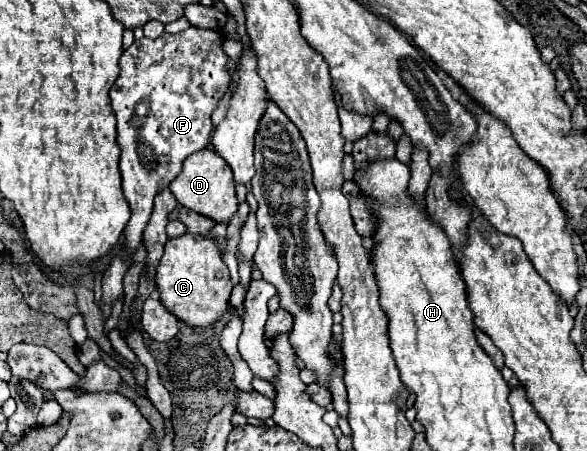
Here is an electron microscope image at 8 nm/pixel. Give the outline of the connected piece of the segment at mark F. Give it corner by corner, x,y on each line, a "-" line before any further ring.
188,27
186,31
176,35
164,33
154,41
146,37
134,41
120,57
120,77
110,89
110,99
118,119
118,145
122,149
122,191
132,209
132,217
124,229
124,245
132,251
132,255
136,253
142,241
142,231
152,215
154,197
160,189
168,187
178,177
188,155
208,145
208,137
214,131
210,115
228,87
228,73
224,69
228,55
222,49
222,39
224,35
220,31

